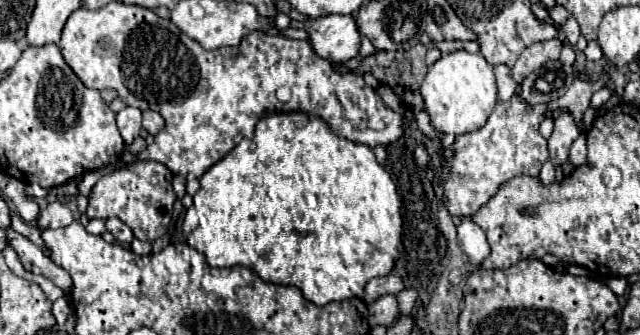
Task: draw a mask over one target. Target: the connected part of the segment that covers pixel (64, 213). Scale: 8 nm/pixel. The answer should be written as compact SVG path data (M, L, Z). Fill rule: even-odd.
M53 201L53 203L49 203L49 205L41 211L41 215L39 215L39 219L37 219L37 227L39 227L39 229L67 227L71 221L73 221L71 211L69 211L63 203Z

